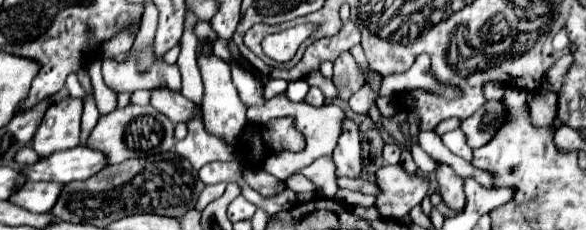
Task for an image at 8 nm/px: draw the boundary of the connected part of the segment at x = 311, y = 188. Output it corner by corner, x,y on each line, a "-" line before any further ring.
300,174
290,176
285,182
286,187
297,194
315,193
318,190
311,181

